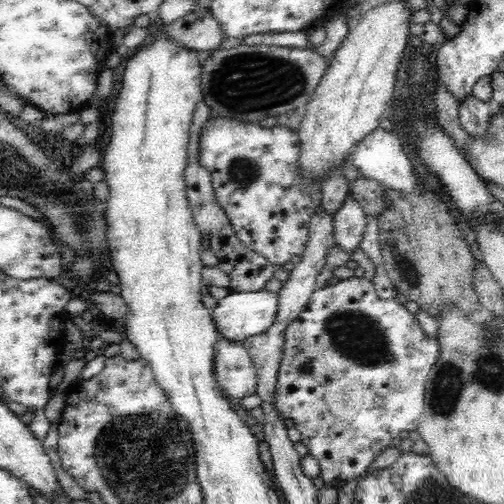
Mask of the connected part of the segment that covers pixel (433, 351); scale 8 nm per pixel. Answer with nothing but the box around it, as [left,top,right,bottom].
[274,276,441,488]

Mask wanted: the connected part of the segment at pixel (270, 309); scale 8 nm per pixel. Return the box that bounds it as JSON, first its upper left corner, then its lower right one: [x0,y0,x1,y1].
[211,292,278,342]

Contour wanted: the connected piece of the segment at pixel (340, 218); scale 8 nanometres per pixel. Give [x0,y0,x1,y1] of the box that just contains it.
[334,192,366,255]

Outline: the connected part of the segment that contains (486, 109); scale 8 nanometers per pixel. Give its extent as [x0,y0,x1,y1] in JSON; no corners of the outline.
[458,95,500,136]

